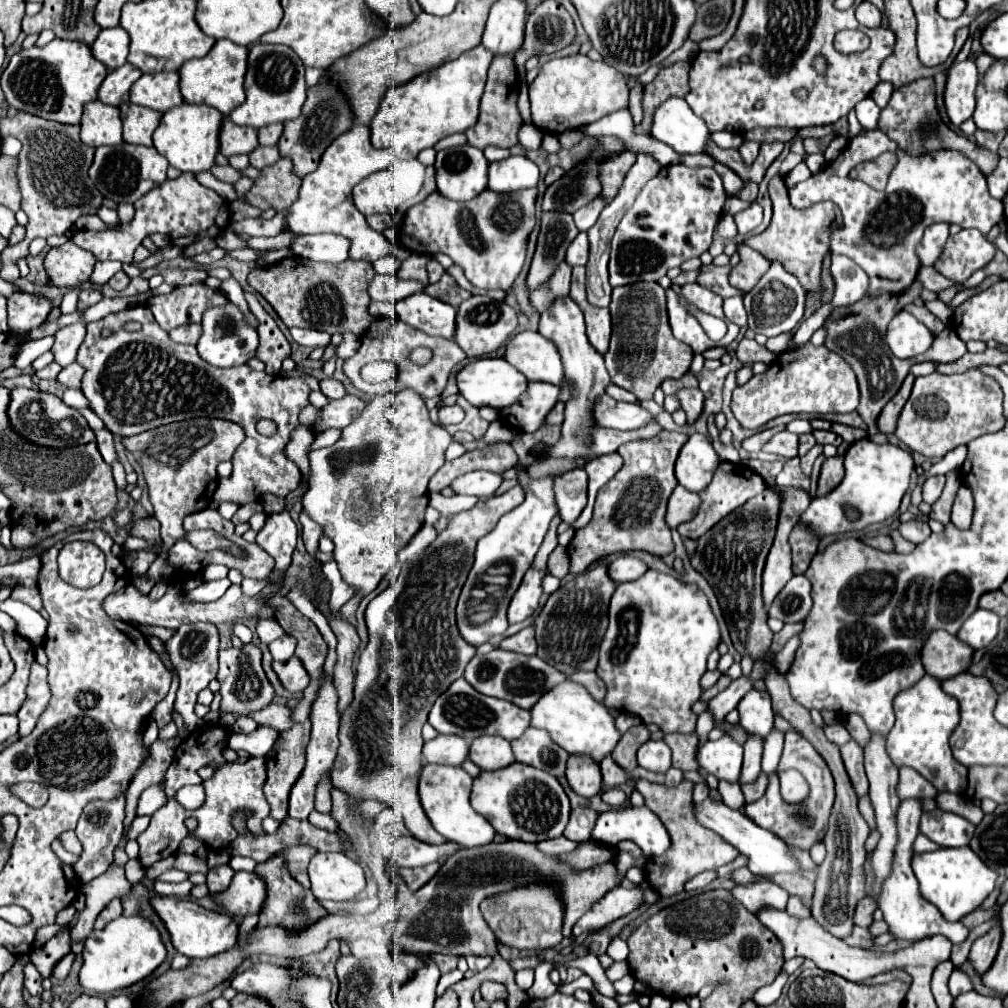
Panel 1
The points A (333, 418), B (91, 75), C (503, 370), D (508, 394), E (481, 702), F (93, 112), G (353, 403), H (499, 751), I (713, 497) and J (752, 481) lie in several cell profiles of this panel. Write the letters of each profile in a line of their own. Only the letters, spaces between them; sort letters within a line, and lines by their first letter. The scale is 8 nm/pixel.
A G
B
C D
E
F
H
I J

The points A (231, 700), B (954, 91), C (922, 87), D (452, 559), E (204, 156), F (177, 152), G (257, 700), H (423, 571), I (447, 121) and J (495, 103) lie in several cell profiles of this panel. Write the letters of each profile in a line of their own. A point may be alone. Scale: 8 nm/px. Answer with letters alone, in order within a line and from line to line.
A G
B
C
D H
E F
I
J

